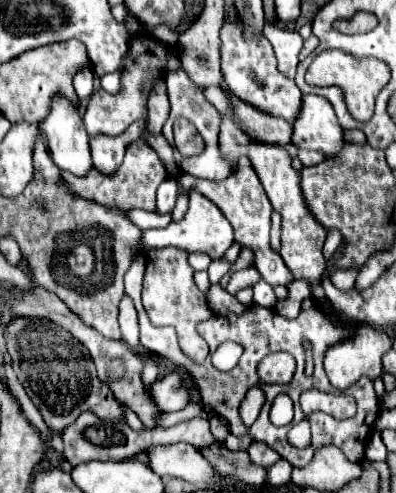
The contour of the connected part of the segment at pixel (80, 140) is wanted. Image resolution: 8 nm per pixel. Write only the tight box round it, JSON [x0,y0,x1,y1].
[38,95,92,175]

